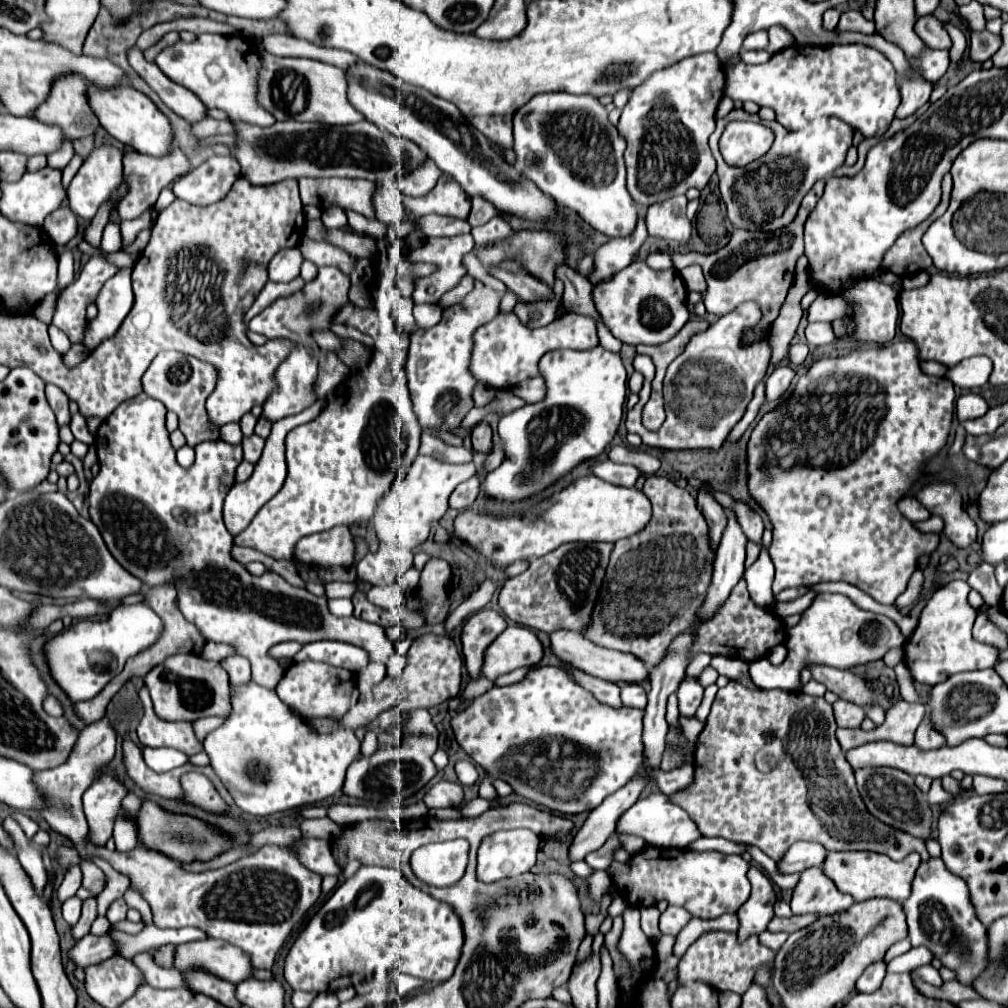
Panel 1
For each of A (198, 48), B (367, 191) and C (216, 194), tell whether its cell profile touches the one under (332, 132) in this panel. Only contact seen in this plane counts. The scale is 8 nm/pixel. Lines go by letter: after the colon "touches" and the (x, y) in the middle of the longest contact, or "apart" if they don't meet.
A: touches (253, 123)
B: touches (339, 177)
C: touches (238, 163)

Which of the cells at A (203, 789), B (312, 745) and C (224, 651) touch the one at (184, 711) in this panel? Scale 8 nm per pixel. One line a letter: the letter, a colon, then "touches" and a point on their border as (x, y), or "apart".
A: apart
B: touches (230, 700)
C: touches (209, 659)

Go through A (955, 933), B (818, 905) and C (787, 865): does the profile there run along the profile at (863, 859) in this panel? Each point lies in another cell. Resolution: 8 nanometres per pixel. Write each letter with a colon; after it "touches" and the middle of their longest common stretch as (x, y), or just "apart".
A: touches (912, 882)
B: touches (836, 885)
C: touches (824, 858)

